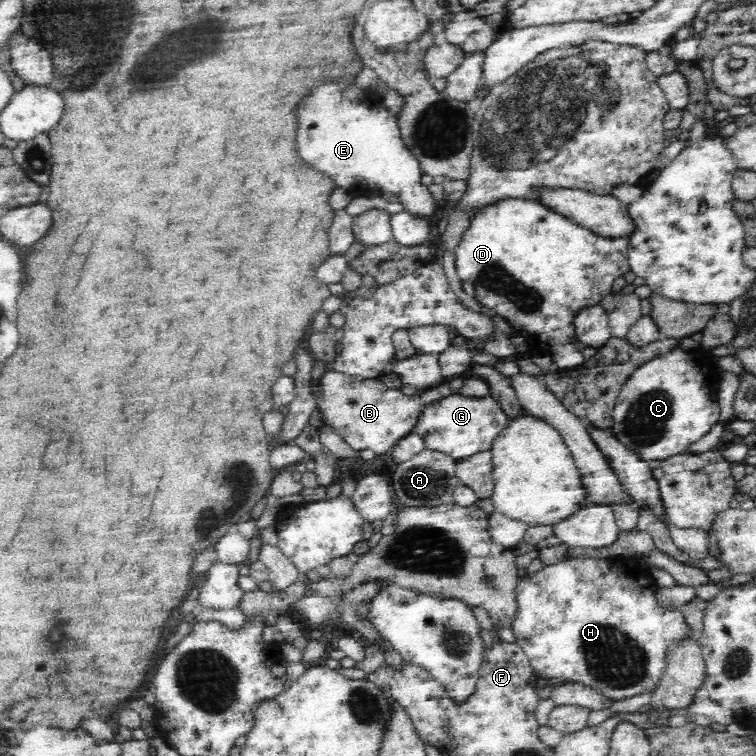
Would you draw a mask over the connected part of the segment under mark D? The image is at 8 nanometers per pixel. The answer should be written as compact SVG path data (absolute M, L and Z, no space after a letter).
M506 198L476 209L454 248L455 270L462 281L468 280L474 285L473 298L508 321L518 337L548 349L574 340L576 315L595 307L604 296L613 293L614 281L618 277L630 277L627 252L632 233L628 232L628 236L600 236L534 199Z

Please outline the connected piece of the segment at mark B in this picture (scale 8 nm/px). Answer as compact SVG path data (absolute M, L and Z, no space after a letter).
M334 369L324 371L320 388L317 410L322 414L324 424L332 426L354 451L368 448L376 456L390 452L412 432L426 404L454 393L445 381L426 389L421 395L410 396L402 393L401 389L385 387L380 378L362 379Z

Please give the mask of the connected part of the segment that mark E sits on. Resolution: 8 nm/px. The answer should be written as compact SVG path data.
M356 82L350 88L340 88L338 84L316 88L316 92L300 104L298 152L302 160L320 168L320 172L326 172L340 188L350 192L379 188L384 194L395 196L396 202L400 202L409 215L424 219L428 226L432 226L424 245L430 247L430 261L440 261L434 220L437 201L422 184L424 173L419 160L402 140L398 117L384 107L377 94L369 94Z

